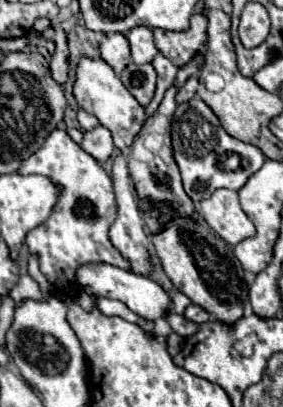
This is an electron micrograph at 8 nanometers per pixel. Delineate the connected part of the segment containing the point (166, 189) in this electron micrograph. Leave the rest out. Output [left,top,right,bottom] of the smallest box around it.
[129,53,203,233]

